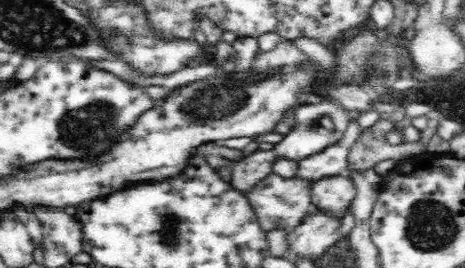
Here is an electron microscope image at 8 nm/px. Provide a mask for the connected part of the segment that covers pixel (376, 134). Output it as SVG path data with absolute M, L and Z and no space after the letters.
M379 120L373 126L365 128L362 134L353 142L348 153L348 168L353 171L369 171L382 160L395 159L397 162L405 157L417 156L426 151L431 136L438 127L437 120L429 121L421 133L421 141L405 142L393 146L387 142L385 134L393 130L393 124L387 120Z

